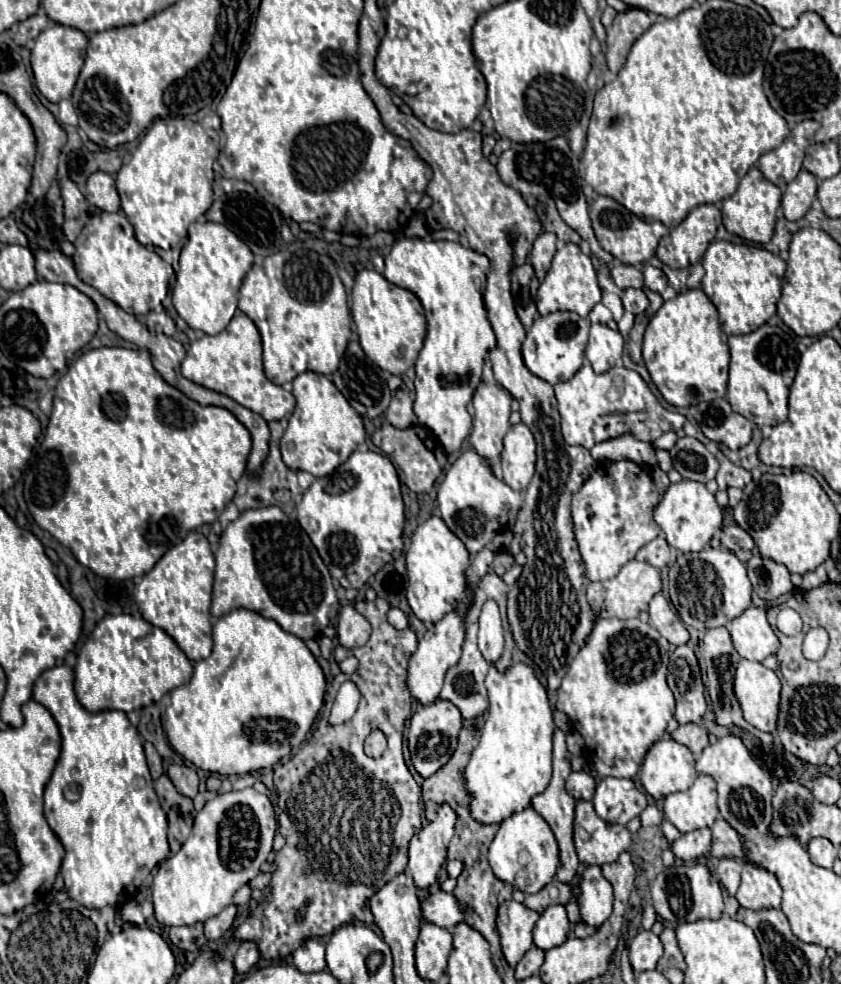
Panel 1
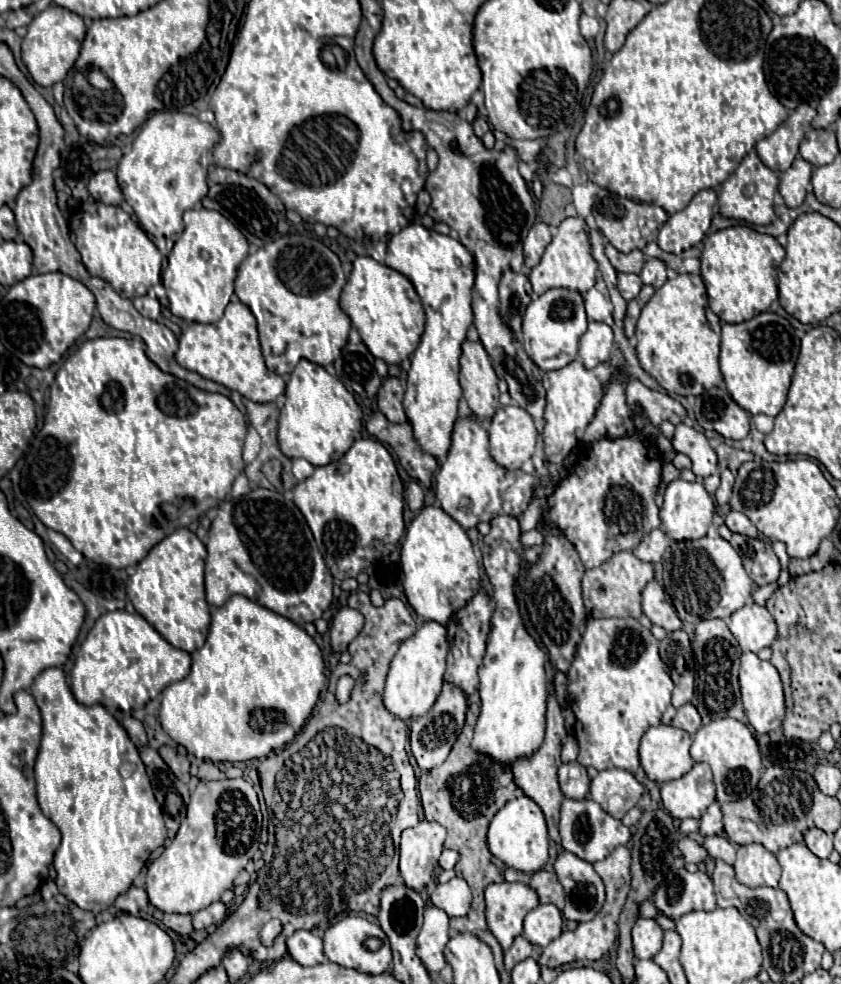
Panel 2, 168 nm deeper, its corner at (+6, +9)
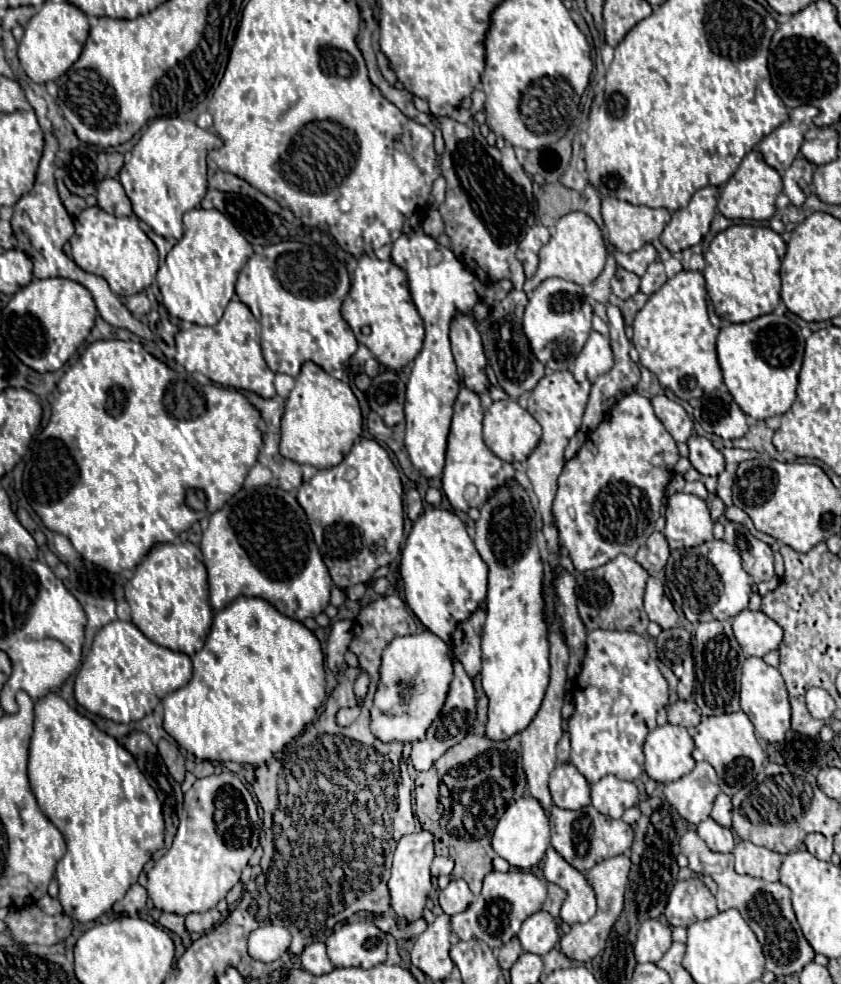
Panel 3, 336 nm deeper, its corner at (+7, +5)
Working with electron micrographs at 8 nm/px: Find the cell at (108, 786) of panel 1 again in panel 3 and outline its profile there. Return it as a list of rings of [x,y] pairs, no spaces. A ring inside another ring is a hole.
[[[49,694],[35,704],[35,732],[29,752],[29,780],[41,812],[55,824],[67,842],[67,852],[57,864],[59,902],[63,912],[79,922],[105,914],[137,882],[151,852],[163,848],[163,814],[155,790],[121,744],[101,732],[89,718],[73,710],[59,694]]]

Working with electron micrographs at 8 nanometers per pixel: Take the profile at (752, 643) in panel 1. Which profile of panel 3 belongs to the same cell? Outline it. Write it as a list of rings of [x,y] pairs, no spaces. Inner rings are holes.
[[[743,610],[733,618],[733,632],[745,656],[765,656],[783,640],[781,626],[763,612]]]

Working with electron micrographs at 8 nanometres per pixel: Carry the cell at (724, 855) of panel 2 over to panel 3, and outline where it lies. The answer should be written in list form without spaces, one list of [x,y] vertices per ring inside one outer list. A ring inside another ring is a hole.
[[[713,818],[703,820],[697,826],[697,834],[707,842],[709,848],[713,848],[713,852],[731,852],[735,846],[735,838],[733,838],[731,828],[717,824]]]

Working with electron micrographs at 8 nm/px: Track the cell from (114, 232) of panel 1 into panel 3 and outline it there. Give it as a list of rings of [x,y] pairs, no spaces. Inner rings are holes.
[[[99,206],[85,208],[79,216],[75,216],[75,234],[69,242],[73,262],[81,270],[105,278],[117,296],[131,296],[133,292],[137,294],[155,280],[159,262],[157,248],[139,228],[133,216],[113,216]]]

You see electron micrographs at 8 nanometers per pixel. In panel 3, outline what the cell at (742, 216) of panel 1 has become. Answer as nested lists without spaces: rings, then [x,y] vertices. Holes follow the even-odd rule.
[[[751,150],[745,160],[739,164],[737,172],[723,186],[719,198],[719,210],[725,218],[743,218],[743,220],[769,220],[775,214],[775,198],[781,194],[781,176],[775,168],[771,168],[761,152]]]

